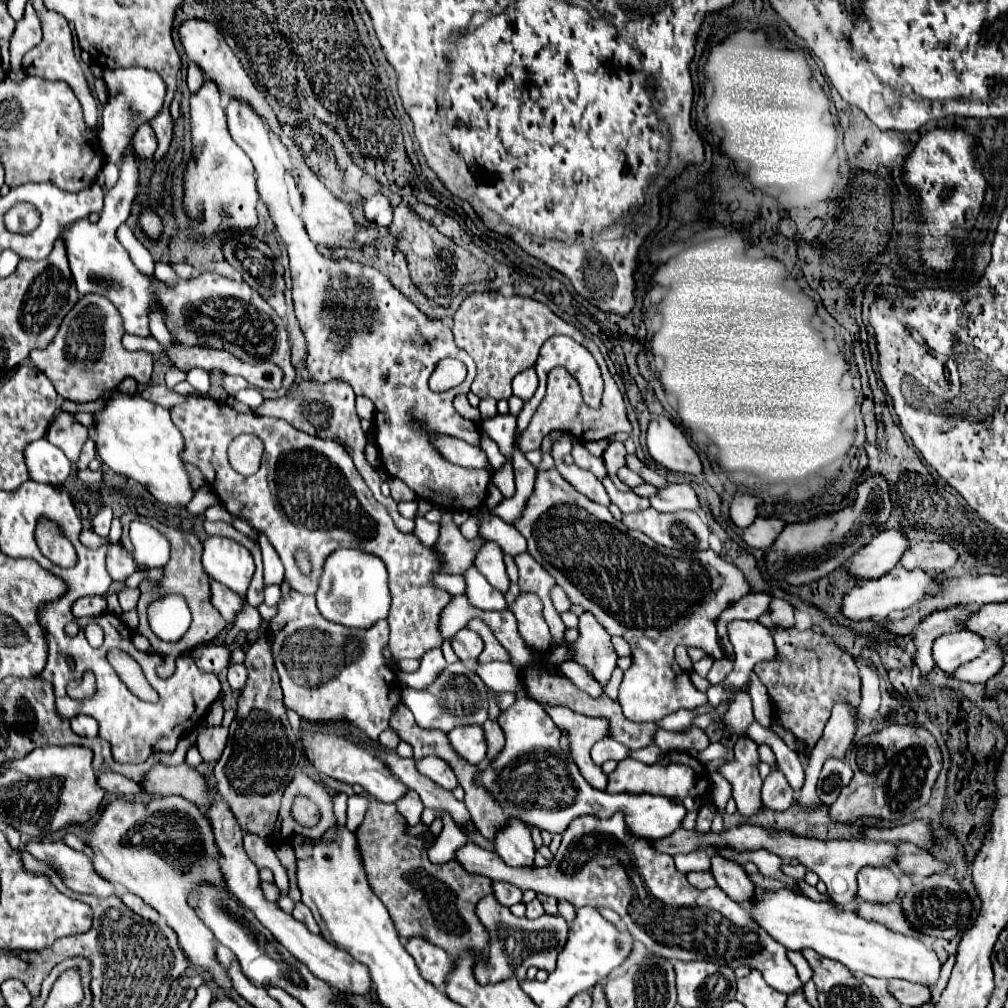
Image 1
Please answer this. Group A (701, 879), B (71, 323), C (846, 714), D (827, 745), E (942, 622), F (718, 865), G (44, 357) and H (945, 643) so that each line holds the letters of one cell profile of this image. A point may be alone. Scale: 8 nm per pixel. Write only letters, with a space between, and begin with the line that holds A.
A
B G
C D
E
F
H

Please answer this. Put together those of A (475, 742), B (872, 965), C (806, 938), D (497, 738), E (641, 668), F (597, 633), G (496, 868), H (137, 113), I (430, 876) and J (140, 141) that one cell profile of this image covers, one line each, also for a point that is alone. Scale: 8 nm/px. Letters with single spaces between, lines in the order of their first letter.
A
B C
D
E
F
G
H
I
J

